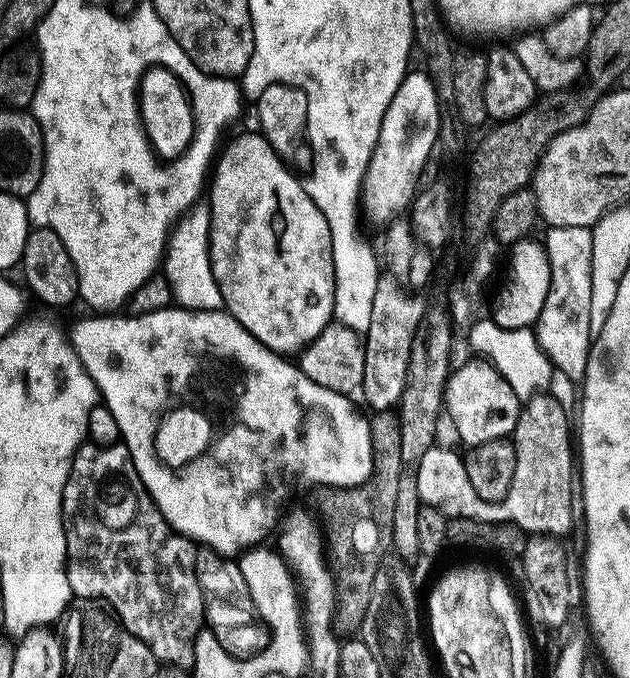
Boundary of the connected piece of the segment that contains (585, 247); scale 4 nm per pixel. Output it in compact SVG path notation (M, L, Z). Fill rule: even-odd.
M562 226L548 228L542 236L544 249L548 252L550 262L550 290L542 306L540 316L536 319L534 331L540 348L548 355L549 365L555 371L566 374L566 378L583 381L584 371L588 365L588 351L592 349L594 339L590 330L590 280L592 278L592 228Z

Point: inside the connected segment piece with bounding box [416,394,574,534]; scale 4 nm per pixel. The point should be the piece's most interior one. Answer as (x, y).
(539, 501)

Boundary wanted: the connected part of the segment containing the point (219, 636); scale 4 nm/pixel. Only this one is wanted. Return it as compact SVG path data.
M200 546L196 550L196 570L204 595L204 619L207 627L228 653L237 658L247 657L253 651L252 639L256 636L257 621L254 619L256 607L239 563L213 551L212 548Z

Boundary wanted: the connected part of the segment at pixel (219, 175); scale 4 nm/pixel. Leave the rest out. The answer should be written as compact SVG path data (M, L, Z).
M259 131L244 132L241 136L236 136L228 145L219 149L214 160L214 171L210 176L210 188L212 184L212 196L210 203L212 213L210 214L210 234L208 235L208 257L210 266L214 274L214 282L218 282L218 290L222 290L224 308L228 315L237 320L240 325L258 342L262 342L271 352L277 354L299 354L312 344L318 334L322 334L324 327L333 319L334 313L334 286L336 285L336 271L334 270L334 258L332 257L332 239L330 238L330 226L318 210L318 206L310 198L307 187L295 176L297 173L285 161L280 159L280 155L270 146L266 137L260 135Z

